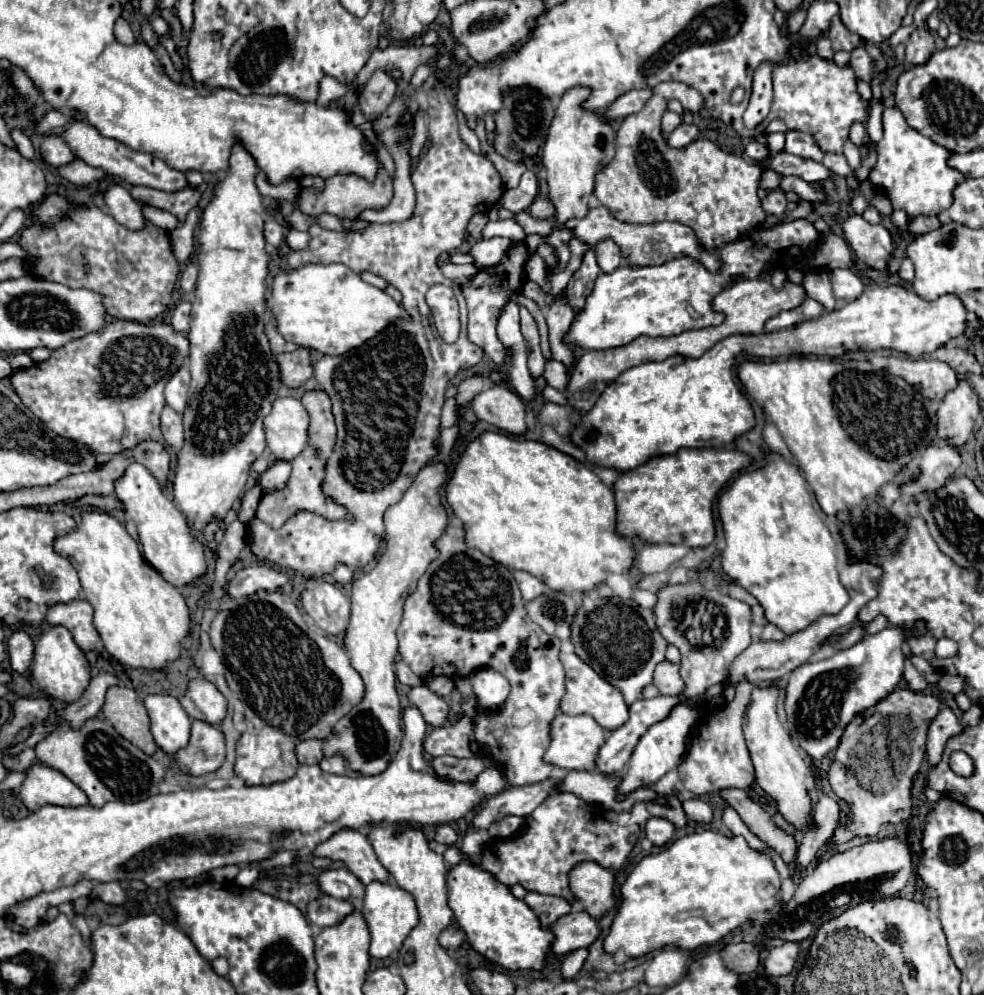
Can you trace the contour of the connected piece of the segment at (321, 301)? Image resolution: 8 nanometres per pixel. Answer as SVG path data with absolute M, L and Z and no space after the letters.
M341 263L305 265L301 269L293 269L291 273L277 275L273 279L273 297L269 303L277 319L277 329L287 341L293 341L299 347L319 351L323 355L343 355L355 347L361 347L365 341L385 331L393 321L409 319L409 313L403 309L401 303L391 299L383 289L365 283L355 271L351 271Z

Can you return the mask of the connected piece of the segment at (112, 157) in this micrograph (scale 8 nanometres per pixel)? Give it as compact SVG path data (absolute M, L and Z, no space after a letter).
M49 111L45 115L45 119L37 125L37 133L55 133L55 135L61 135L67 145L71 147L71 151L81 157L85 163L93 165L93 167L99 167L103 171L107 171L109 175L115 175L115 177L121 177L125 179L127 183L131 185L145 185L145 187L151 187L151 189L161 189L161 191L179 191L179 189L185 189L189 187L189 181L187 181L187 175L177 171L177 169L171 169L163 159L159 159L157 155L153 153L141 153L141 151L133 151L131 147L115 141L115 139L109 139L109 137L103 137L93 125L89 123L83 123L83 121L73 121L71 117L67 117L65 113L61 111Z

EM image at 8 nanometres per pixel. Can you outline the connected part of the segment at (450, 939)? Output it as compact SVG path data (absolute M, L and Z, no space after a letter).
M447 927L441 935L439 935L439 943L445 947L445 949L457 949L461 947L465 941L465 933L457 927Z

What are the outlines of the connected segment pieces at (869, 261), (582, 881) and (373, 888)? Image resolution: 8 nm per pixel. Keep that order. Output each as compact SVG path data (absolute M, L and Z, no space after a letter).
M851 215L841 227L847 243L861 263L875 269L887 267L893 253L893 239L883 225L871 225L861 215Z
M579 863L579 867L571 871L571 891L595 919L601 919L617 903L615 877L597 863Z
M369 883L365 889L361 915L369 927L369 933L371 933L369 955L375 959L387 959L395 951L399 951L405 937L411 933L411 929L419 925L415 901L411 899L411 895L407 891L403 891L395 883Z

